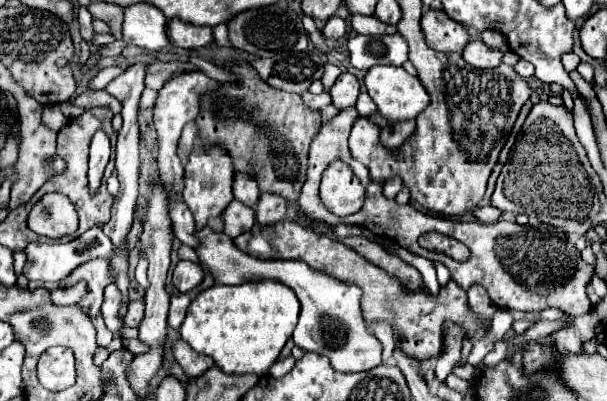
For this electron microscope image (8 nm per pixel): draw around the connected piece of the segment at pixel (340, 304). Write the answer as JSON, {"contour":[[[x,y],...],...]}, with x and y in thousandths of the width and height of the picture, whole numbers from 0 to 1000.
{"contour":[[[336,569],[323,579],[329,594],[326,638],[343,663],[356,708],[402,708],[412,698],[451,698],[484,723],[494,748],[494,798],[484,823],[484,858],[504,878],[534,878],[547,913],[560,928],[603,928],[629,908],[629,858],[603,823],[593,773],[593,718],[514,673],[498,648],[432,648],[389,623],[382,594],[369,579]]]}

